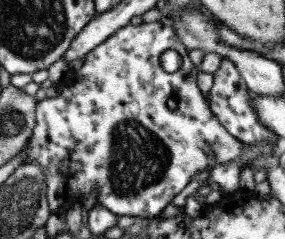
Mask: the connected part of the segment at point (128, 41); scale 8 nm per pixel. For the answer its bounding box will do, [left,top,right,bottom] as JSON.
[21,21,245,219]

